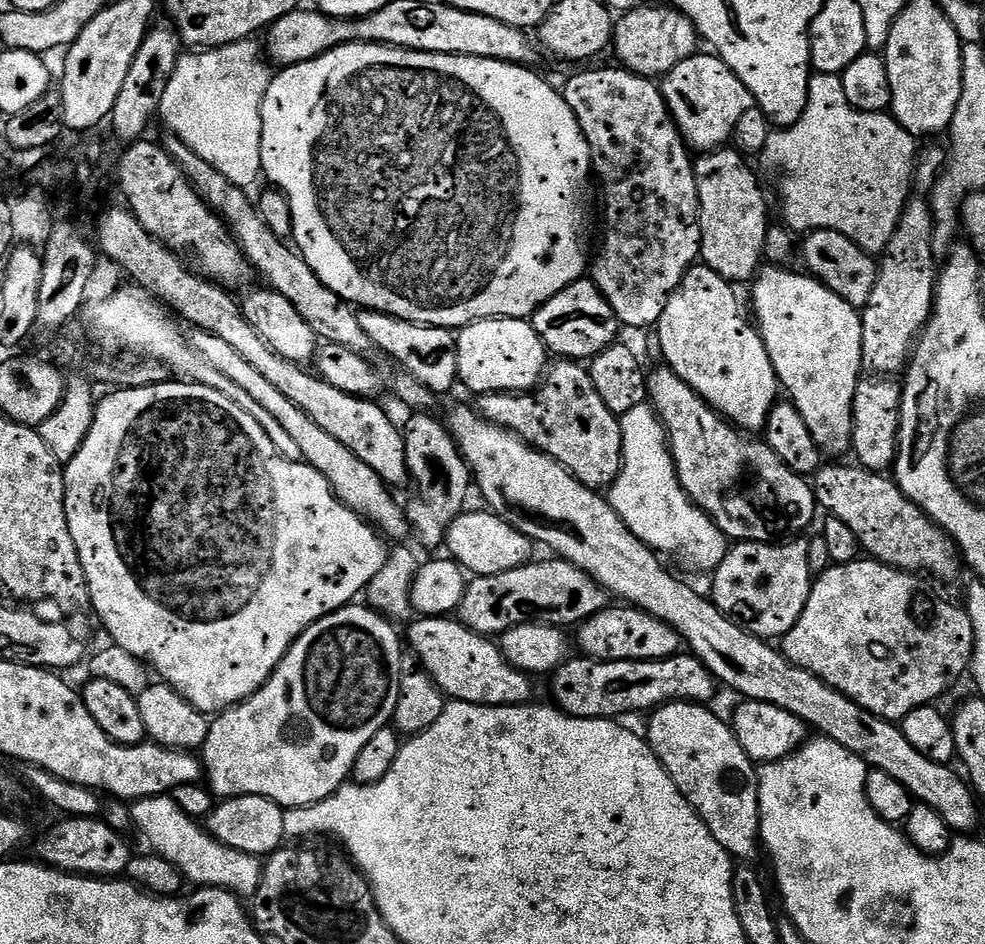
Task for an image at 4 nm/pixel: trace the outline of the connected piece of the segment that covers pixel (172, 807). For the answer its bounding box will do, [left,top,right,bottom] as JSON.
[131,795,262,898]

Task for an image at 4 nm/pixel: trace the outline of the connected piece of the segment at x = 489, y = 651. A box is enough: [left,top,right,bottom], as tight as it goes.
[407,616,533,708]

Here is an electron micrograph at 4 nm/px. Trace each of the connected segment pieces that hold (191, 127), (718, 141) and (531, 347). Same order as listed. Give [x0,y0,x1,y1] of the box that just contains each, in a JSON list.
[[158,38,274,190],[662,54,756,150],[456,319,550,394]]

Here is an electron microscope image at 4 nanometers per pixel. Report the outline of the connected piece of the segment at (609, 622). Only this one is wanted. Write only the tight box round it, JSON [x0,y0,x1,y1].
[576,607,682,660]

